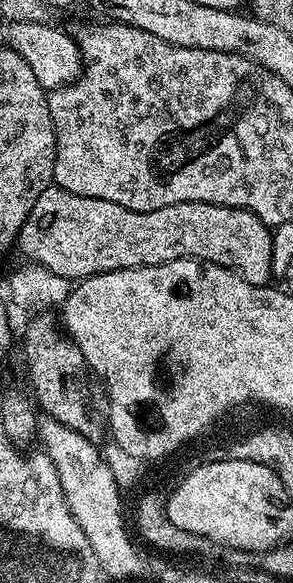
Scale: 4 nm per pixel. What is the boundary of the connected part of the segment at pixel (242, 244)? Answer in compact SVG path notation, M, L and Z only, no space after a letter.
M53 185L46 188L38 201L34 201L34 209L30 209L30 217L26 217L26 225L22 225L20 230L18 251L25 255L25 260L71 281L87 279L90 275L101 275L107 271L117 271L123 267L153 267L166 261L189 258L228 267L255 287L262 287L273 278L272 233L273 228L263 223L254 213L237 207L179 203L166 205L166 209L131 211L122 205L114 205L114 201L78 197Z

